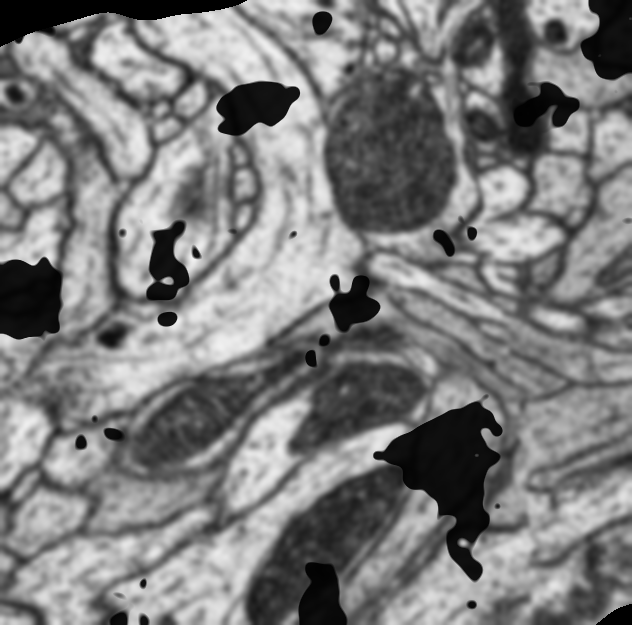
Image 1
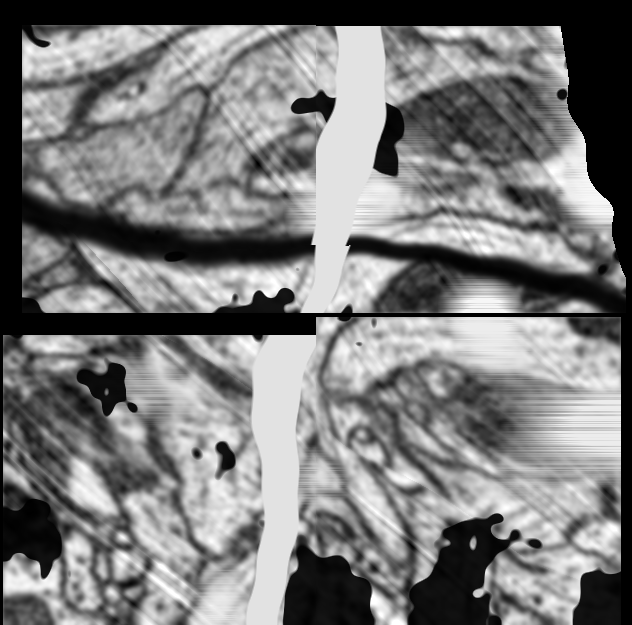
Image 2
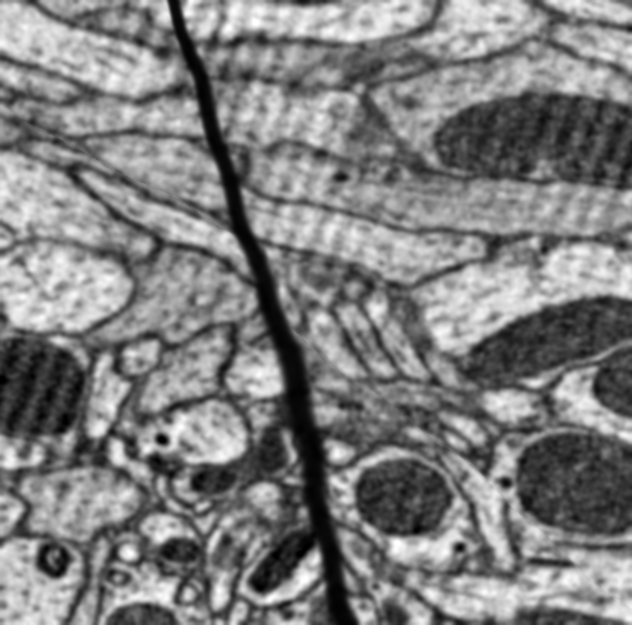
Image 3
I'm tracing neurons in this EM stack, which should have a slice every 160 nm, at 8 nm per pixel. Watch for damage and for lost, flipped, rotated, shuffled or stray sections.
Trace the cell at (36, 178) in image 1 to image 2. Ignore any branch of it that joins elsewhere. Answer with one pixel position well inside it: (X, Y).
(531, 514)

